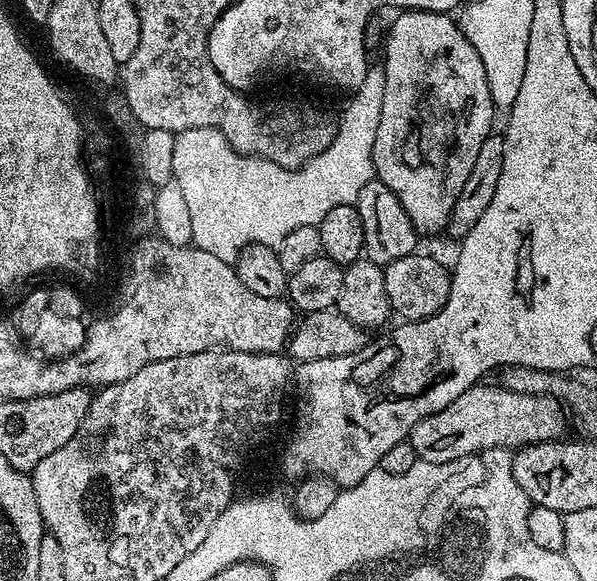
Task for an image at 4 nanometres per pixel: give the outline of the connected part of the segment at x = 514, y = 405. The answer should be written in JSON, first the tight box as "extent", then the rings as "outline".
{"extent":[410,383,570,465],"outline":[[[496,383],[484,384],[470,386],[454,403],[412,428],[410,444],[419,460],[441,465],[488,449],[515,451],[524,445],[559,441],[569,432],[570,417],[559,400],[545,395],[519,394]]]}

